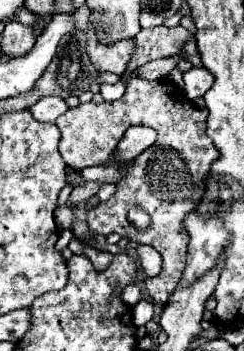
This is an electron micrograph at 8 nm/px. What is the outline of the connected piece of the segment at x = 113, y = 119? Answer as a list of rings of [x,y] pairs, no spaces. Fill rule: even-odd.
[[[133,76],[127,82],[125,94],[115,102],[87,102],[69,108],[61,114],[57,128],[61,130],[59,152],[65,164],[73,170],[83,170],[87,166],[99,166],[109,160],[123,132],[133,124],[149,126],[157,132],[157,140],[139,158],[135,158],[125,168],[125,178],[117,182],[117,192],[107,200],[87,212],[87,222],[95,234],[117,232],[139,244],[153,246],[163,256],[163,272],[157,278],[147,278],[145,288],[149,298],[163,306],[167,304],[171,292],[175,290],[183,270],[187,254],[187,234],[183,234],[183,218],[191,212],[205,194],[205,176],[211,162],[219,158],[211,138],[205,134],[207,110],[197,108],[179,86],[171,80],[143,80]],[[139,206],[151,214],[151,228],[137,230],[127,222],[127,210]]]

